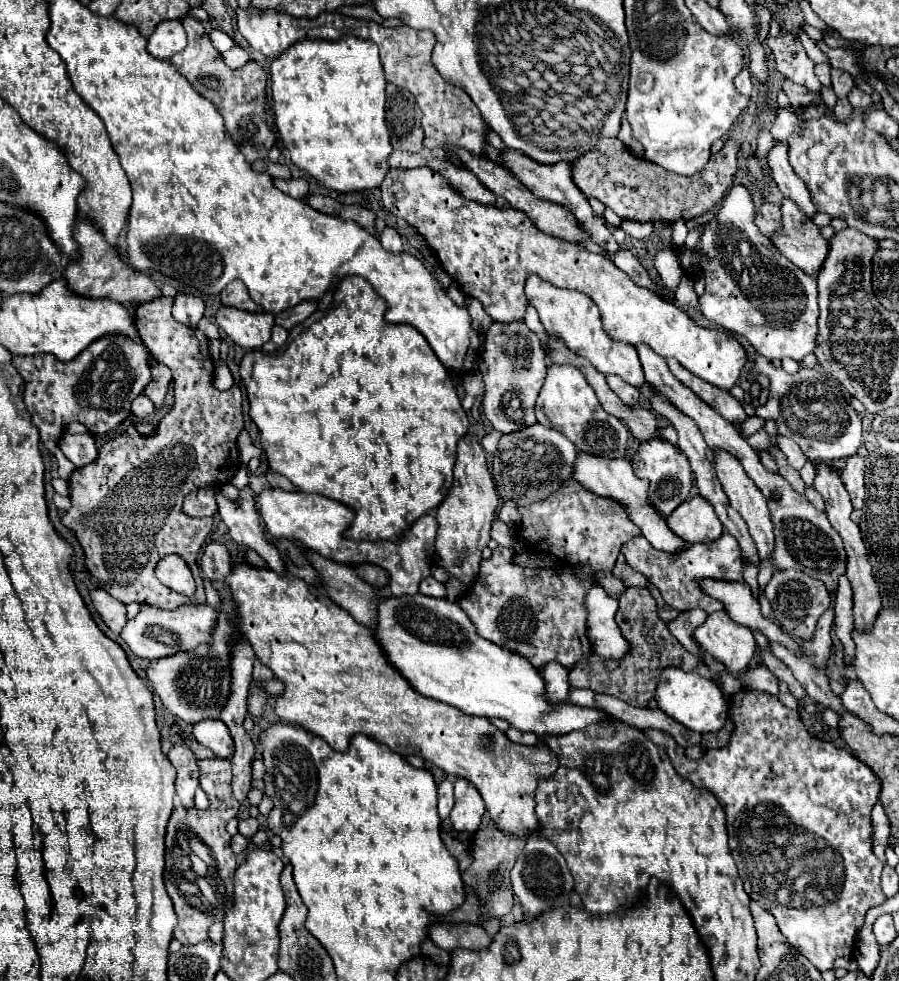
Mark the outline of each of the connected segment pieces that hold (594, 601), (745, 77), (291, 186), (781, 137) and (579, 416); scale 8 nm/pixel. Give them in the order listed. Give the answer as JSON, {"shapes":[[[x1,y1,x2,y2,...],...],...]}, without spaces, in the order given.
{"shapes":[[[592,586,588,598,584,598,584,608,588,610,588,638,594,652,604,658,622,658,628,652,628,642,622,638,620,628,614,620,618,610,618,600,610,598,602,586]],[[740,70,740,74,734,78,734,84,736,84,736,90,740,94,750,98,750,94,752,94,752,80,750,80,750,72,748,70]],[[290,178,290,180,274,180,274,184,282,190,288,192,290,196,304,198,308,192,308,182,304,178]],[[776,106,776,122,772,124,770,134,776,142,788,142,792,134,798,134,804,130,804,120,800,120,792,108,788,106]],[[560,364,548,366,546,382,536,400,536,418,542,426,554,428,560,434,564,434,580,452,588,452,604,458,626,456,628,428,616,416,608,414,600,406,584,374,574,366,560,366]]]}

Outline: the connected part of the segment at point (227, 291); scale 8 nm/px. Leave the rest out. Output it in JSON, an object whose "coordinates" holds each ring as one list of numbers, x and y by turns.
{"coordinates":[[240,280,230,282,220,292,220,300,222,300,222,306,232,306,232,308,238,308,238,310,248,310,248,312,262,312,262,308,252,302,244,282,240,282]]}

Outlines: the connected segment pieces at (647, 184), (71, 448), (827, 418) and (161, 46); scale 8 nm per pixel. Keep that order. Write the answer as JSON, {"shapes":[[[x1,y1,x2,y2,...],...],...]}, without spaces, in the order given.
{"shapes":[[[600,138,590,152,576,158,576,162,570,162,570,168,572,180,580,192,586,194,586,198,598,198,622,220,664,222,678,220,680,216,690,220,714,210,734,186,734,174,738,172,738,152,740,142,726,140,724,148,718,154,712,154,710,162,700,174,680,176,644,158,636,158,618,138]],[[64,434,60,440,60,450,78,468,90,464,96,458,96,444,90,434]],[[756,356,754,370,770,380,768,402,758,406,756,414,764,420,776,420,778,434,792,438,810,462,830,462,834,458,848,458,858,452,862,442,862,420,836,380,830,380,818,368,800,368,796,374,788,374,782,368,774,368,762,356]],[[180,20,162,22,148,38,148,52,154,58,170,58,176,52,184,50,184,46,186,46,186,32]]]}

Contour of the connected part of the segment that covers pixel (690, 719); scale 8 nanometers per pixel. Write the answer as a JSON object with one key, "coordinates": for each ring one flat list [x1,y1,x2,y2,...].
{"coordinates":[[666,668,662,672,660,686,656,688,656,702,660,710,672,716,676,722,688,726,688,730,696,730,700,734,718,732,726,722,726,702,720,688,706,676,698,672,684,672,680,668]]}

